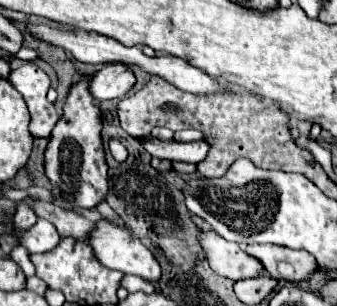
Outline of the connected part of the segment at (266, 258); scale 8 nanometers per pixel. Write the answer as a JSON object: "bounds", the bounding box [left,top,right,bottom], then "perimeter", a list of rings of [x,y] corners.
{"bounds":[246,244,320,284],"perimeter":[[[252,244],[246,246],[246,252],[258,258],[272,278],[292,284],[308,280],[314,272],[320,270],[314,256],[310,256],[306,250],[290,250],[276,244]]]}

